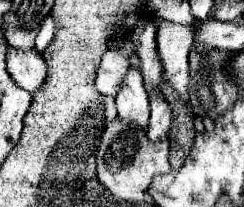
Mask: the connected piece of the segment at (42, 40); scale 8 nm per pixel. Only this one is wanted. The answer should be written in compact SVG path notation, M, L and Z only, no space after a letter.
M48 16L48 18L42 22L40 32L38 32L38 36L36 36L36 50L38 50L38 52L44 52L44 50L50 46L52 38L54 38L54 20Z

